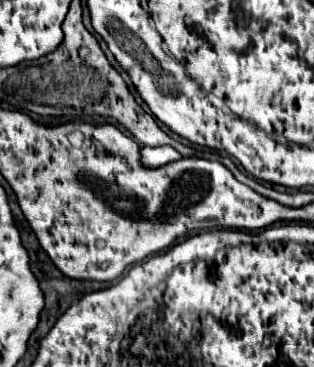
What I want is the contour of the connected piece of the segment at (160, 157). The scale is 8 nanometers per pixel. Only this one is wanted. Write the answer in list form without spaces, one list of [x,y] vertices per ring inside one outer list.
[[[142,146],[140,148],[140,154],[142,154],[142,162],[146,166],[164,166],[168,162],[176,162],[182,158],[180,152],[176,152],[172,146],[158,146],[158,148],[148,148],[148,146]]]

